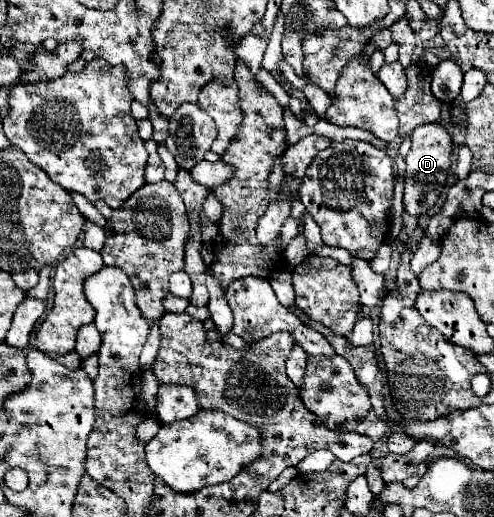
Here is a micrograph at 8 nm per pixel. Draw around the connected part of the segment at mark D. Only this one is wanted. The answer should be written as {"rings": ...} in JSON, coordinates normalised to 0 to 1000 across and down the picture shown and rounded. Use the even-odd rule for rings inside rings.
{"rings":[[[889,238],[848,242],[832,257],[832,288],[820,304],[824,327],[820,327],[820,373],[816,373],[816,389],[828,393],[828,397],[816,397],[816,400],[828,416],[848,420],[885,393],[885,385],[893,377],[893,366],[901,362],[905,338],[909,338],[913,284],[917,284],[913,265],[905,261],[905,250]]]}

